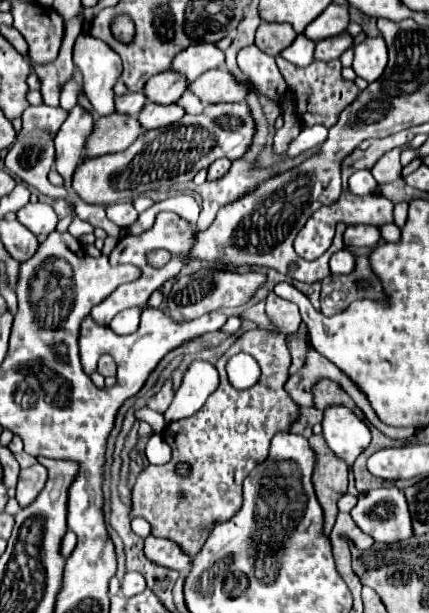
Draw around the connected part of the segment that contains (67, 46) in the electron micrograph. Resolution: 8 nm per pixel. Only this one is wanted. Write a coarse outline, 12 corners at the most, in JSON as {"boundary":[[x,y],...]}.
{"boundary":[[69,21],[59,57],[33,65],[43,103],[59,105],[59,85],[75,73],[73,46],[81,23]]}

